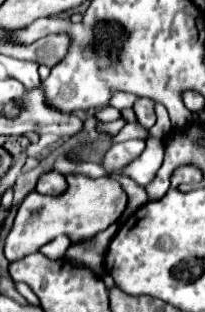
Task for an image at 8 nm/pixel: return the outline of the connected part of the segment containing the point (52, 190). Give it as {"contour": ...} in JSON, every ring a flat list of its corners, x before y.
{"contour":[[57,171,45,173,39,179,39,183,37,183,37,193,41,193,41,195,53,195,53,197,57,197,57,195,63,195,65,191,67,191,67,181]]}

